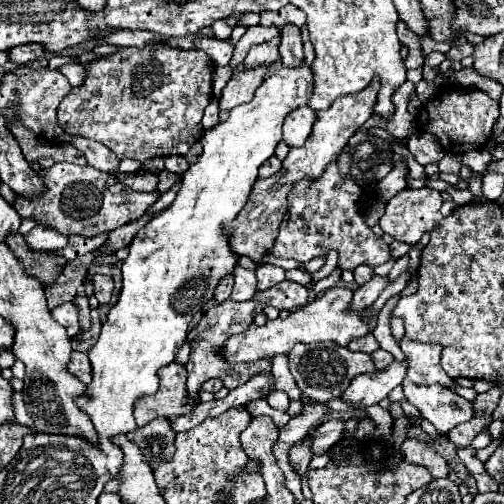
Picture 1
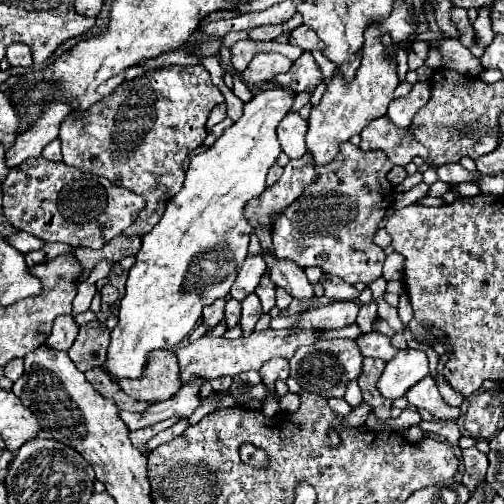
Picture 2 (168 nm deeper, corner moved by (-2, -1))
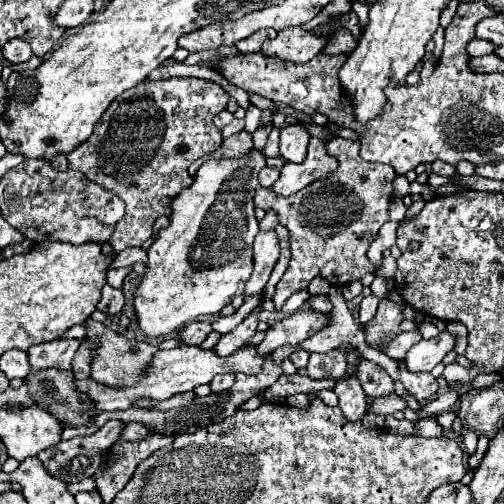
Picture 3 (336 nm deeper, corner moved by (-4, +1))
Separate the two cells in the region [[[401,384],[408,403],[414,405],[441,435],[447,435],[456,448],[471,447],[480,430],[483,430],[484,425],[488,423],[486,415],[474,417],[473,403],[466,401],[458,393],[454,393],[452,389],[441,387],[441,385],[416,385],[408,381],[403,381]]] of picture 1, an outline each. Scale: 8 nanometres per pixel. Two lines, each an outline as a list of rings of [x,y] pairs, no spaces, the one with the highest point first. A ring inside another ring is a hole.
[[[403,381],[404,396],[441,435],[474,418],[474,405],[441,385],[416,385]]]
[[[482,415],[482,417],[474,417],[466,423],[457,425],[453,430],[448,432],[447,436],[451,443],[456,448],[467,448],[471,447],[472,442],[480,433],[480,430],[484,429],[484,425],[488,423],[488,417]]]

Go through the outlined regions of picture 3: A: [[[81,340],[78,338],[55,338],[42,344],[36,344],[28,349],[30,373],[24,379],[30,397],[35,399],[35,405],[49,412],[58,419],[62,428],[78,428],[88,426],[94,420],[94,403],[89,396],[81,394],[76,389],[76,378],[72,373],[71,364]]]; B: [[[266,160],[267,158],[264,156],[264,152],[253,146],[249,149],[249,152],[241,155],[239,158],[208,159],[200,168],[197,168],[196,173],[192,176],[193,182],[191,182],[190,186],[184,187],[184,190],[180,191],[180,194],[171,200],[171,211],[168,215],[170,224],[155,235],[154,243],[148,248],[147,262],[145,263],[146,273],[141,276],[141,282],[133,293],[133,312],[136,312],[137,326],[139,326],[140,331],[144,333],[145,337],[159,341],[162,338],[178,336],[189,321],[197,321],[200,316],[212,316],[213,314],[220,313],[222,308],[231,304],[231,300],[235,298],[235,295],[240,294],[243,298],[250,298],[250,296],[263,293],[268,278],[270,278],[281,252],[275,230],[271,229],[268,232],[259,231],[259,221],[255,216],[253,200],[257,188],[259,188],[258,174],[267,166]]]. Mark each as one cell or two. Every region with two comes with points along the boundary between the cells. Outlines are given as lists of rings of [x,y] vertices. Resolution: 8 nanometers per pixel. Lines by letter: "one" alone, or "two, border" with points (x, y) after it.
A: two, border (70, 369), (45, 367), (30, 373)
B: two, border (258, 230), (252, 242), (251, 273), (244, 282), (240, 293)

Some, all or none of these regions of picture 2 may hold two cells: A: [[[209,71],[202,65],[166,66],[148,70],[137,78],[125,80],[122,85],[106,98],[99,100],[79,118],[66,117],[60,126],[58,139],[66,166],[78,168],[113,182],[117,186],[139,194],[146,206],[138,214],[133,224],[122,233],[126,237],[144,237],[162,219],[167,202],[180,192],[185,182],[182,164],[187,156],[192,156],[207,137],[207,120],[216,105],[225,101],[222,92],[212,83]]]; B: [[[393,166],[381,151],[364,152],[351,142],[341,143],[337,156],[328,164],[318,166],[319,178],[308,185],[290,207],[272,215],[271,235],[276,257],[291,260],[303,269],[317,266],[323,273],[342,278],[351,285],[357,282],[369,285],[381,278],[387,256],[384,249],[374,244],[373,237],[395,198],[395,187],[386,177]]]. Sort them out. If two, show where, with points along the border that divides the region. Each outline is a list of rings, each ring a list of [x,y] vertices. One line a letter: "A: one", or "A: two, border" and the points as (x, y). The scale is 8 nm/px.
A: one
B: one

